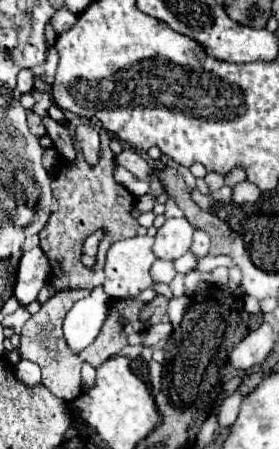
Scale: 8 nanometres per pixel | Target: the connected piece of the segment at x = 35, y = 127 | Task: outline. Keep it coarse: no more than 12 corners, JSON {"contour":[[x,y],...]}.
{"contour":[[28,112],[28,128],[38,138],[46,136],[42,118]]}

